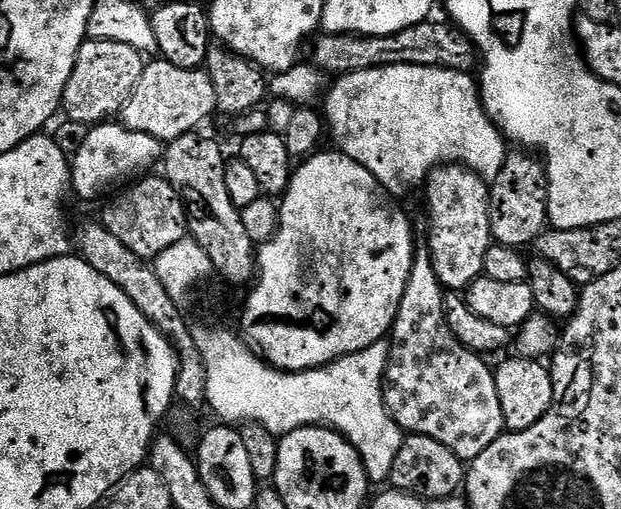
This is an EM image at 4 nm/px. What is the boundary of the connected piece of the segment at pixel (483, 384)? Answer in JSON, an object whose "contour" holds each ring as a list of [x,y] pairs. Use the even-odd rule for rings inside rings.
{"contour":[[[407,290],[401,298],[400,308],[391,326],[388,340],[388,364],[386,366],[384,402],[393,419],[407,433],[431,436],[452,448],[463,460],[474,459],[480,452],[488,452],[493,442],[503,437],[504,408],[500,408],[500,396],[496,392],[494,370],[481,355],[464,349],[449,331],[445,317],[445,293],[414,292]],[[448,348],[454,349],[451,356]]]}

